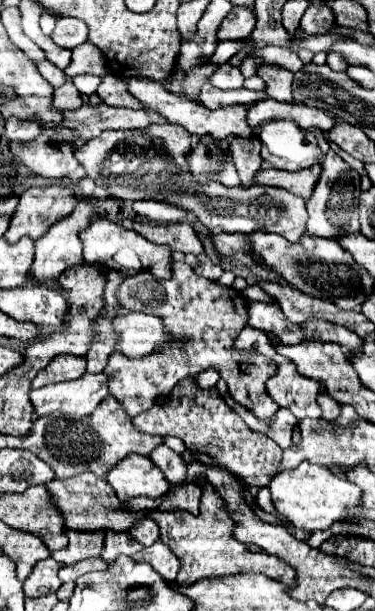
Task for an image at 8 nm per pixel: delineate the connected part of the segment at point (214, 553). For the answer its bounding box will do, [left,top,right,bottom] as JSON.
[153,481,297,587]

